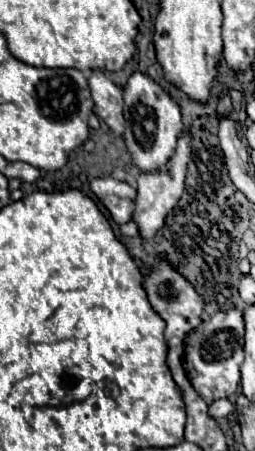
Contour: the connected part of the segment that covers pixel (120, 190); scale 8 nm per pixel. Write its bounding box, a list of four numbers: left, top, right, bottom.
[91,178,137,224]

